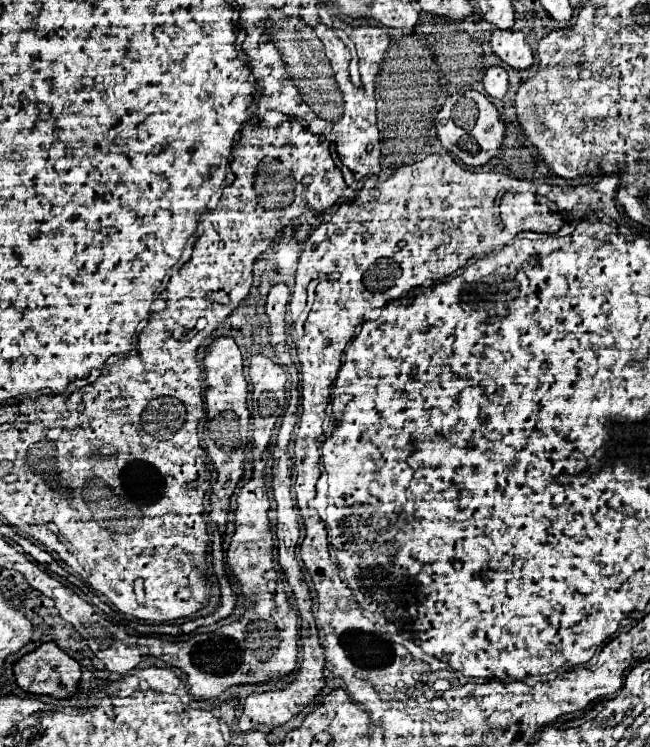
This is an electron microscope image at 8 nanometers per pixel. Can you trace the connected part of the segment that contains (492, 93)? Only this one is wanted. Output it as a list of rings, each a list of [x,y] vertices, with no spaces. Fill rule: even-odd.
[[[492,66],[484,72],[482,84],[484,84],[484,90],[490,98],[500,100],[508,90],[508,74],[502,66]]]

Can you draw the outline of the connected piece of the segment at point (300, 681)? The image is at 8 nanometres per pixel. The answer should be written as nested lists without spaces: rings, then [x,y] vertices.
[[[308,638],[302,640],[302,662],[300,668],[296,670],[294,680],[284,686],[284,688],[276,688],[272,692],[260,692],[260,694],[250,694],[244,702],[244,710],[240,716],[240,730],[252,730],[256,724],[284,724],[288,722],[296,712],[302,710],[302,706],[310,706],[316,704],[318,700],[314,696],[320,694],[320,690],[324,688],[324,678],[322,678],[322,668],[324,668],[324,650],[322,646],[318,646],[314,640],[310,642]]]

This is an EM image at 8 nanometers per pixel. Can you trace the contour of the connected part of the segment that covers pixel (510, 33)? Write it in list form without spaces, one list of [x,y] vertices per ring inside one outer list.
[[[494,30],[490,38],[490,46],[496,56],[502,58],[506,66],[516,70],[528,68],[534,62],[534,54],[526,44],[526,38],[520,30]]]

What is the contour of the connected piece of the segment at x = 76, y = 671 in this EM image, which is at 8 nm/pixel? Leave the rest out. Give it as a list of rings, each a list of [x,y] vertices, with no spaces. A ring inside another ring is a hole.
[[[44,642],[34,652],[28,652],[18,662],[14,662],[14,676],[18,686],[30,694],[48,694],[54,698],[66,698],[76,690],[76,684],[80,680],[80,666],[54,642]]]

